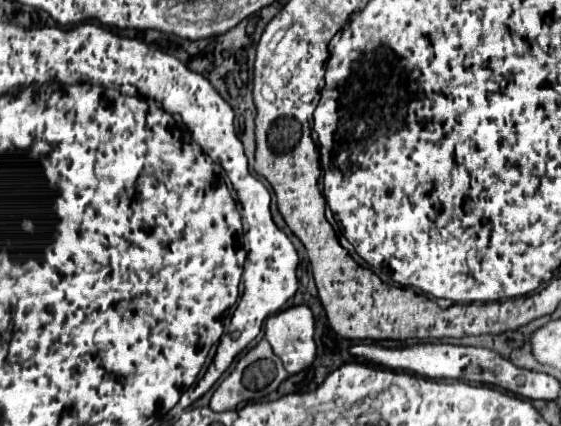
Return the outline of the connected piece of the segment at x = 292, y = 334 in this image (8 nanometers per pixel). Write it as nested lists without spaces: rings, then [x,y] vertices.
[[[308,305],[288,307],[270,315],[264,331],[268,343],[284,361],[288,373],[298,373],[314,361],[314,317],[310,315]]]

